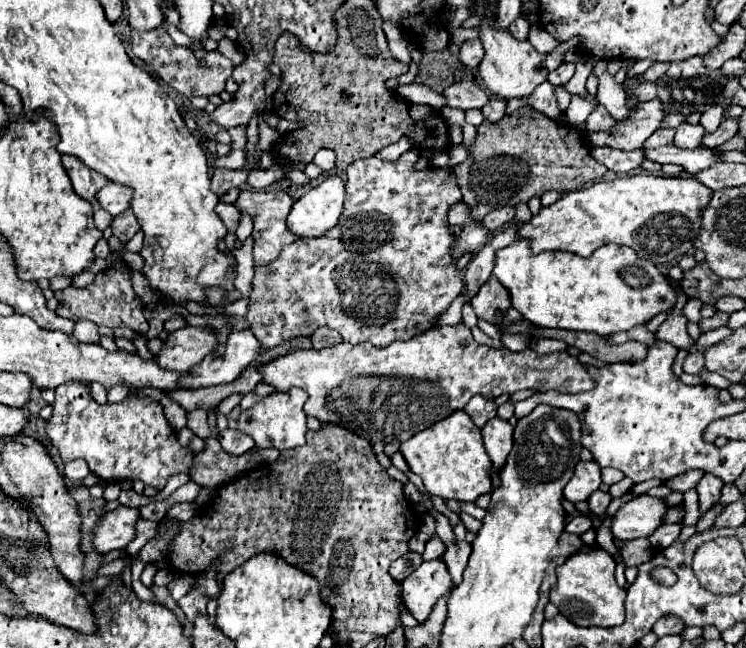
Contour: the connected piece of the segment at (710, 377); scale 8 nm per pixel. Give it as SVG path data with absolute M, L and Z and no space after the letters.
M702 369L702 371L700 371L700 377L702 377L702 383L706 383L706 385L714 385L714 387L718 387L718 389L726 389L726 387L728 387L728 383L726 383L720 375L710 373L708 369Z

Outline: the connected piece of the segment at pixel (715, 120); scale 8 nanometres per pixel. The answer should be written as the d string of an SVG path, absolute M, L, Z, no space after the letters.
M714 105L714 107L710 107L708 111L702 113L702 117L700 117L700 125L702 125L708 133L716 131L718 125L720 125L720 121L722 121L722 113L724 113L722 105Z

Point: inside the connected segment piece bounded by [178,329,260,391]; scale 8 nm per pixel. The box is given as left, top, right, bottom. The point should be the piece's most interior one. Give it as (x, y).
(242, 348)

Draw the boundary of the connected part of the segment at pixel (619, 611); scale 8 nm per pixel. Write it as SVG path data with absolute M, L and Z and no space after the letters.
M604 549L576 553L564 565L556 567L556 585L550 589L550 603L578 627L616 627L624 621L626 591L614 579L614 559Z

